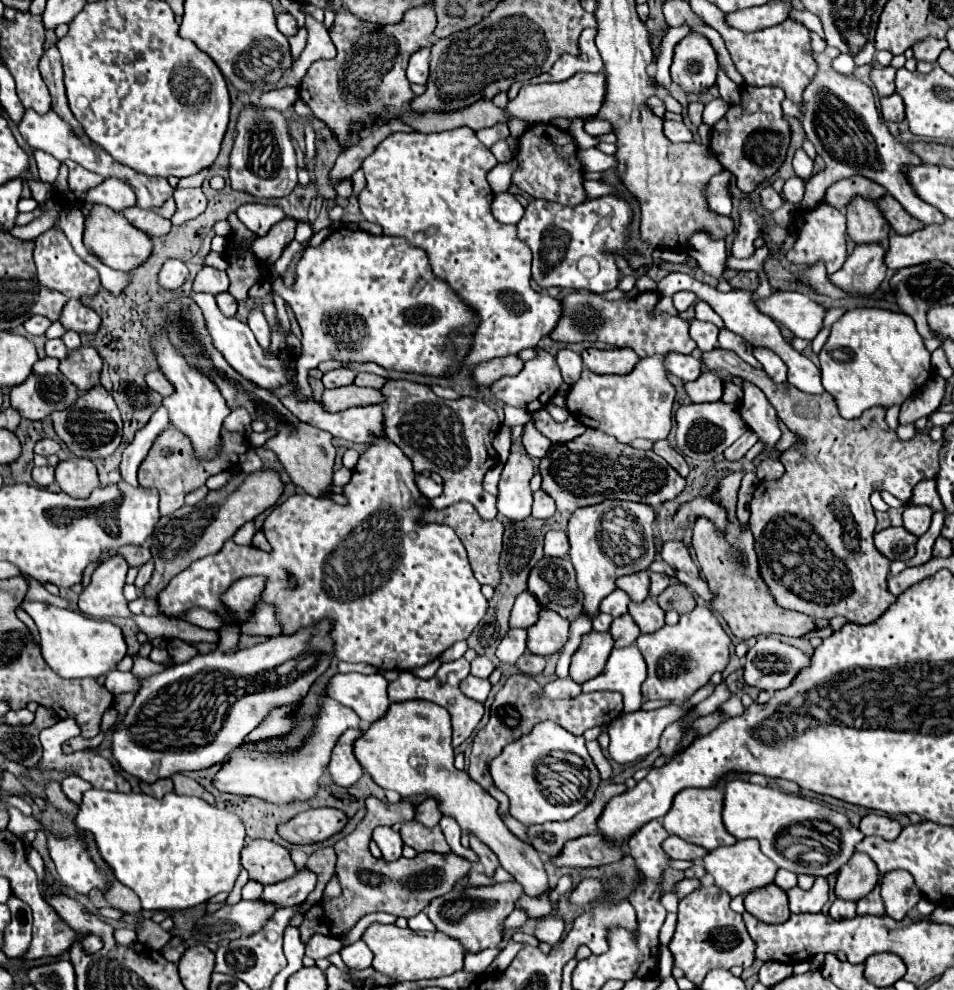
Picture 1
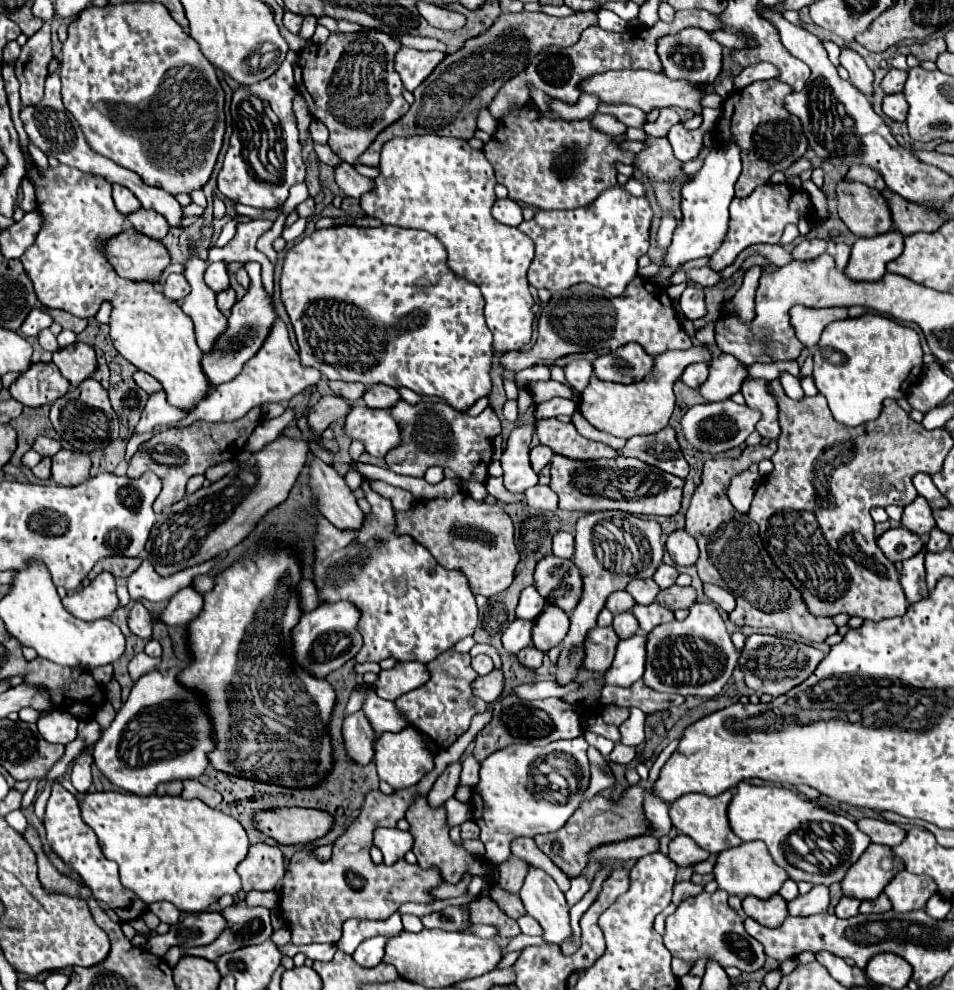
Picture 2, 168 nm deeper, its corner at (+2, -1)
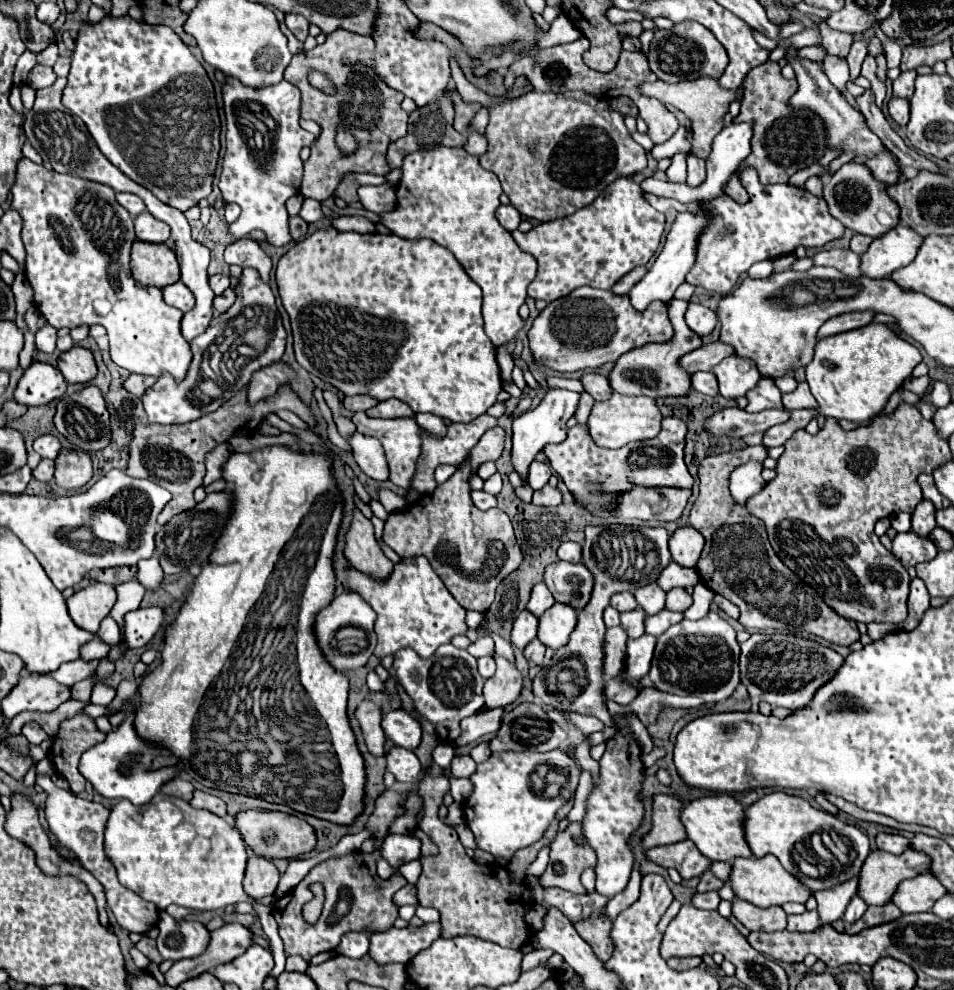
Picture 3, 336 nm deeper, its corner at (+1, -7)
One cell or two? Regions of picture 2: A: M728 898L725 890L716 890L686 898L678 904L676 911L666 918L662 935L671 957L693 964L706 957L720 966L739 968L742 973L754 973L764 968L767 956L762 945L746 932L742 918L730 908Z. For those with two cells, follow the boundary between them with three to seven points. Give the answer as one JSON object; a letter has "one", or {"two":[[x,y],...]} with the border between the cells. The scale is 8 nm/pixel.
{"A":"one"}

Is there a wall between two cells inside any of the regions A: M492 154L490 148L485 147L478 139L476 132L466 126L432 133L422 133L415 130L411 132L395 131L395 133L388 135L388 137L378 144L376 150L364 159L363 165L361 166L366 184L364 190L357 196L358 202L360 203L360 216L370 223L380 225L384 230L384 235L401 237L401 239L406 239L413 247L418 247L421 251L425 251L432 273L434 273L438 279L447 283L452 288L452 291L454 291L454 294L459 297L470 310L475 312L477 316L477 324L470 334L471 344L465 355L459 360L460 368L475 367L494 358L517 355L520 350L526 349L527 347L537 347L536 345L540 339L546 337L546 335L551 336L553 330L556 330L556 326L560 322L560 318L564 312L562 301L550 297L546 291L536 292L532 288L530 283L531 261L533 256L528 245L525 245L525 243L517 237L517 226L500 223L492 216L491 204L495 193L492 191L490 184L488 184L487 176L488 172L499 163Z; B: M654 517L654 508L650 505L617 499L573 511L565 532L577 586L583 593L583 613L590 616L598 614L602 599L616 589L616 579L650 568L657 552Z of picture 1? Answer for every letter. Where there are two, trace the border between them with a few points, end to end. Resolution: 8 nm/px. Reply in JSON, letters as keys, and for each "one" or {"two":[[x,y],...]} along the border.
{"A":"one","B":"one"}

